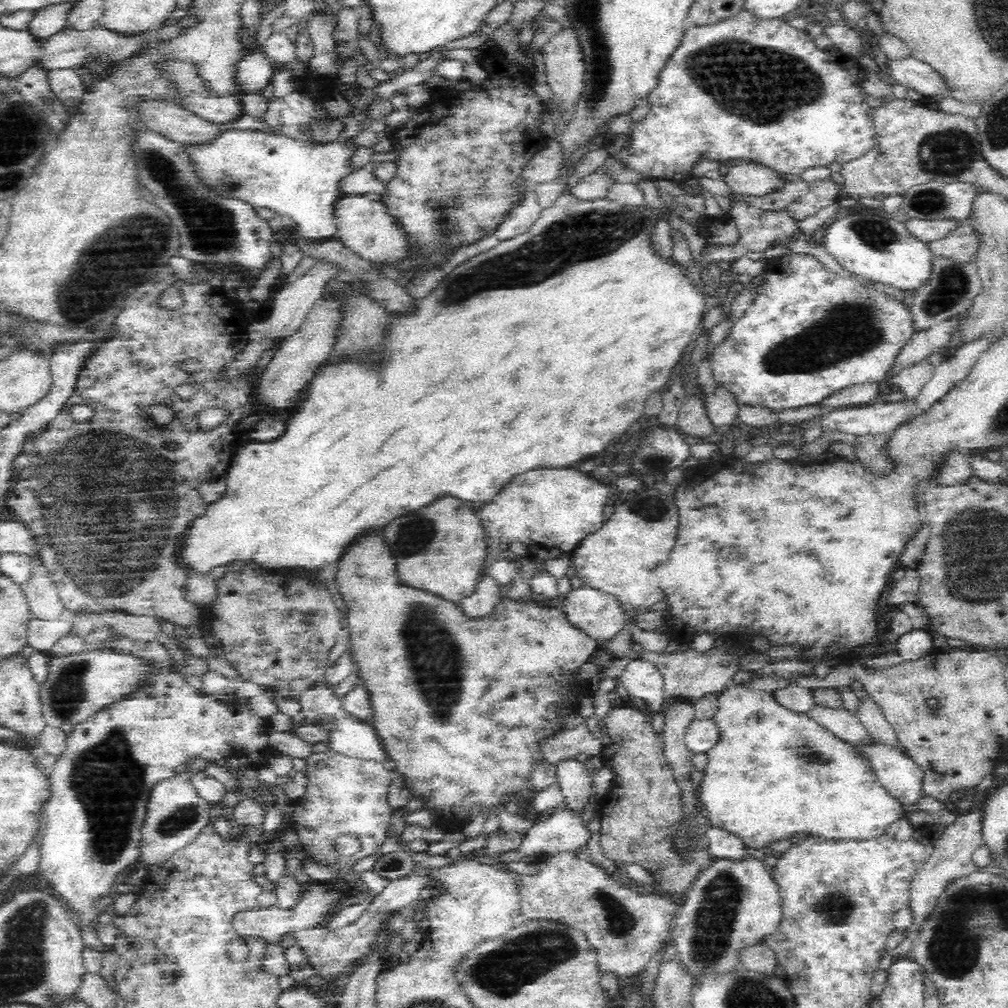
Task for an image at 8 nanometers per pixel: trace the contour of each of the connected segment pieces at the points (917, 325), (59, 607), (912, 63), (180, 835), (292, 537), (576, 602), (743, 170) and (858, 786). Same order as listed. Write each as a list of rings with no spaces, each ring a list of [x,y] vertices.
[[[936,256],[933,258],[932,272],[930,280],[926,286],[916,289],[910,294],[914,294],[909,302],[911,323],[913,332],[928,330],[931,326],[944,322],[952,316],[966,313],[972,306],[974,298],[982,292],[982,279],[975,258],[969,260],[957,260],[946,256]]]
[[[39,558],[32,559],[32,578],[22,584],[31,615],[39,620],[59,620],[68,615],[68,609],[52,587],[50,571]]]
[[[917,58],[888,60],[887,70],[898,84],[912,88],[924,97],[951,97],[950,84],[934,67]]]
[[[196,758],[187,765],[186,772],[158,781],[152,787],[149,792],[147,811],[142,826],[139,827],[140,838],[137,849],[140,864],[152,866],[152,864],[166,862],[173,852],[194,842],[202,827],[210,823],[212,804],[202,798],[190,782],[190,776],[194,772],[204,771],[206,763],[204,758]]]
[[[564,192],[559,196],[558,200],[554,202],[552,206],[542,209],[538,220],[530,226],[530,228],[524,232],[510,238],[510,240],[503,240],[494,246],[492,250],[488,250],[483,254],[478,254],[474,258],[470,258],[468,262],[464,262],[462,266],[458,266],[452,274],[448,274],[448,278],[444,278],[444,284],[440,284],[438,290],[434,290],[436,294],[432,296],[426,296],[424,298],[416,299],[416,312],[412,312],[410,316],[393,316],[392,315],[392,330],[389,334],[386,334],[386,360],[384,362],[378,362],[378,365],[367,364],[367,362],[346,362],[340,360],[330,360],[330,364],[326,364],[320,371],[314,380],[312,380],[312,390],[308,390],[308,396],[305,395],[306,402],[303,401],[298,404],[296,416],[290,418],[288,426],[286,426],[286,434],[276,440],[276,442],[261,443],[258,441],[252,441],[248,446],[238,447],[234,456],[230,460],[230,466],[224,475],[226,477],[226,492],[224,496],[209,504],[208,512],[205,512],[200,518],[195,518],[190,526],[186,530],[186,538],[184,538],[184,546],[181,547],[180,558],[182,562],[186,563],[190,570],[208,572],[210,568],[216,568],[216,566],[222,566],[222,564],[228,564],[232,560],[254,560],[256,564],[260,566],[266,566],[266,568],[274,568],[274,570],[302,570],[302,572],[314,572],[316,568],[320,568],[324,562],[332,562],[332,560],[338,560],[338,556],[342,554],[343,550],[348,546],[356,534],[368,530],[368,528],[378,528],[378,526],[386,526],[390,522],[390,518],[396,518],[398,514],[406,514],[406,510],[416,510],[418,507],[426,506],[429,502],[432,502],[434,498],[442,496],[442,494],[452,494],[452,496],[461,498],[462,500],[469,501],[470,503],[478,501],[489,501],[494,498],[495,494],[498,494],[514,477],[518,474],[524,474],[530,472],[530,470],[536,470],[536,468],[542,469],[561,469],[566,467],[577,467],[581,462],[584,462],[586,456],[590,454],[598,454],[602,452],[602,448],[606,448],[608,444],[612,443],[612,440],[619,438],[622,433],[625,433],[642,414],[646,411],[646,400],[650,395],[659,394],[664,392],[664,388],[668,386],[670,378],[672,378],[672,372],[674,368],[678,366],[682,354],[686,352],[686,348],[692,344],[694,340],[694,332],[696,328],[700,326],[700,322],[704,318],[704,314],[708,310],[708,299],[700,292],[700,286],[696,286],[686,268],[679,263],[672,262],[672,260],[666,260],[662,258],[660,254],[656,254],[656,248],[652,246],[652,238],[659,236],[658,221],[660,216],[654,214],[654,210],[648,207],[648,205],[624,205],[621,202],[614,201],[608,197],[597,199],[581,199],[568,192]]]
[[[584,585],[582,588],[572,588],[568,594],[559,597],[559,599],[561,600],[560,608],[566,614],[567,622],[596,639],[599,644],[617,637],[627,624],[626,610],[620,605],[620,602],[600,590]]]
[[[737,163],[723,178],[728,187],[741,196],[766,196],[786,187],[782,174],[760,163]]]
[[[742,683],[734,684],[728,690],[723,689],[718,695],[718,702],[718,710],[712,719],[719,731],[719,739],[710,750],[705,752],[708,755],[708,762],[706,762],[702,780],[697,788],[697,799],[701,804],[701,814],[707,818],[710,826],[735,834],[746,848],[765,852],[768,851],[768,846],[772,846],[774,842],[780,842],[784,839],[796,841],[804,836],[818,836],[826,840],[870,840],[884,834],[888,826],[893,825],[900,818],[905,818],[908,814],[904,811],[902,803],[882,785],[882,781],[874,773],[872,763],[858,751],[858,747],[835,736],[828,728],[810,717],[808,713],[788,709],[777,701],[772,692],[752,689],[742,685]]]

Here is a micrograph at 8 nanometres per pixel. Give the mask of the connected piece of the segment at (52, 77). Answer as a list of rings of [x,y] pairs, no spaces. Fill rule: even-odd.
[[[77,69],[51,70],[47,74],[49,87],[66,106],[79,106],[85,93],[82,76]]]

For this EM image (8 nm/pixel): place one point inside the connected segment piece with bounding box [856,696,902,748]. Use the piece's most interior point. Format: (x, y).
(868, 712)

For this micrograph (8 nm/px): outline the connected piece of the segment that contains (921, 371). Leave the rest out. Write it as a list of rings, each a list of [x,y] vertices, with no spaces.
[[[928,359],[912,363],[896,371],[891,382],[894,388],[906,392],[906,396],[918,396],[922,393],[924,386],[934,376],[935,367],[928,362]]]

